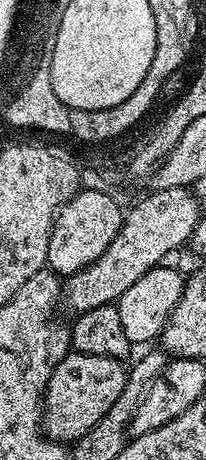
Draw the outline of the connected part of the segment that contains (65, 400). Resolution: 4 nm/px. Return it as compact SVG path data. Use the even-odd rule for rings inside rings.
M69 351L68 356L54 366L48 388L44 391L42 427L48 439L61 442L81 440L87 432L94 430L94 426L98 426L98 422L102 422L106 410L118 402L127 381L128 374L121 361Z

